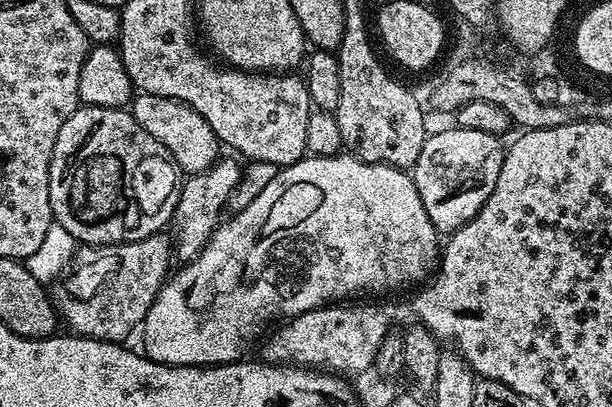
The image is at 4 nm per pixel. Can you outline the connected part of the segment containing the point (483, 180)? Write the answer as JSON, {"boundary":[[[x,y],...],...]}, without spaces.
{"boundary":[[[452,129],[430,133],[423,152],[419,152],[419,160],[411,168],[419,200],[423,200],[423,208],[427,208],[427,216],[441,236],[452,234],[483,208],[495,188],[495,180],[499,180],[499,168],[503,168],[506,152],[502,139],[496,134]]]}

